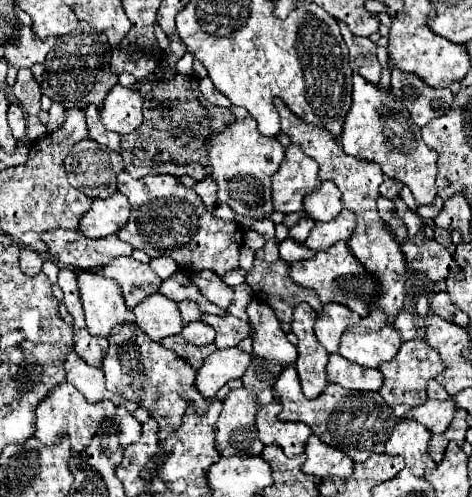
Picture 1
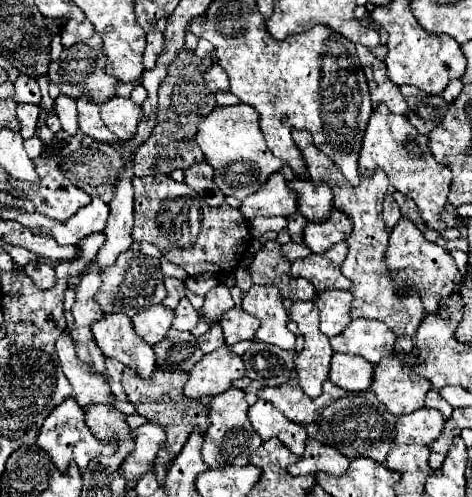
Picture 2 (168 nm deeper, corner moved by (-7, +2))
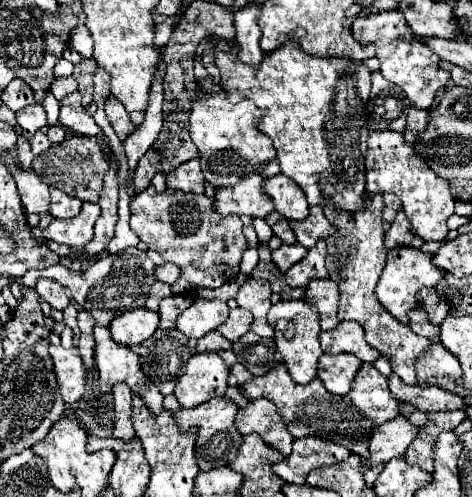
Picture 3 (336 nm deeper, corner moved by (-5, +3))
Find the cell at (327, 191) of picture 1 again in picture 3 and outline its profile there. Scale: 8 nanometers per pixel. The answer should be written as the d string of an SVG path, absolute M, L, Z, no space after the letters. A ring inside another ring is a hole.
M284 174L266 180L266 194L272 196L276 210L288 220L306 220L308 202L304 198L304 192Z

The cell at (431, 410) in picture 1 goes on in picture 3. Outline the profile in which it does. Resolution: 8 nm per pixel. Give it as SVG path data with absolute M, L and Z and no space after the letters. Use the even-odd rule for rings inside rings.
M402 414L386 424L380 424L370 438L370 458L364 460L366 466L374 466L374 464L386 464L390 458L396 456L404 456L408 446L412 444L412 440L418 434L418 426L414 426L408 418L404 418Z

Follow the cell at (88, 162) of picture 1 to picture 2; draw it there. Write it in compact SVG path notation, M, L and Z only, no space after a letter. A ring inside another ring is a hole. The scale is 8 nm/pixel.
M76 133L72 135L72 141L66 143L60 149L60 169L62 173L82 191L86 191L90 197L100 197L104 203L108 203L114 195L114 181L120 173L120 169L124 167L122 155L114 145L96 141L84 133Z

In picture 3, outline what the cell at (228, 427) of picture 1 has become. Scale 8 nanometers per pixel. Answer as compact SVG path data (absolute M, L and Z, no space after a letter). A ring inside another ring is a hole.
M226 396L212 398L212 400L204 402L204 404L198 404L198 406L190 408L190 410L174 412L176 420L178 420L178 426L182 430L186 430L190 426L198 426L196 460L198 460L200 470L212 470L212 468L228 466L234 460L234 456L238 454L238 448L242 446L242 436L240 436L240 432L238 432L238 428L234 424L236 412L238 412L238 406Z

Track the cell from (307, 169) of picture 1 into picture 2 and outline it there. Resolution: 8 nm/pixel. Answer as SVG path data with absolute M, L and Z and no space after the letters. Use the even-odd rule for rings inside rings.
M274 173L268 181L252 195L240 201L240 213L244 219L254 215L282 215L288 217L296 211L296 193L288 189L282 173Z

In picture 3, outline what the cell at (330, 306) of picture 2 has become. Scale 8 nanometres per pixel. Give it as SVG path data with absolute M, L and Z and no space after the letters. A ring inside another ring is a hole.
M312 280L306 286L304 300L318 308L322 330L332 330L338 320L338 284L334 280Z

